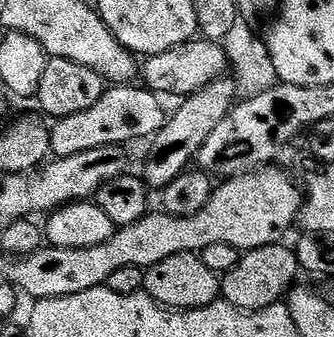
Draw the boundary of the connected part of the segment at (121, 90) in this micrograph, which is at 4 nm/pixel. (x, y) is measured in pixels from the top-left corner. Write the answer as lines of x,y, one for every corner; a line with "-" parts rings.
117,83
106,88
105,94
95,103
95,107
87,107
87,111
79,111
75,115
56,118
50,128
50,154
54,158
79,155
83,151
95,151
103,147
128,146
128,141
152,139
165,125
167,109
161,106
162,98
152,89
138,87
133,83

